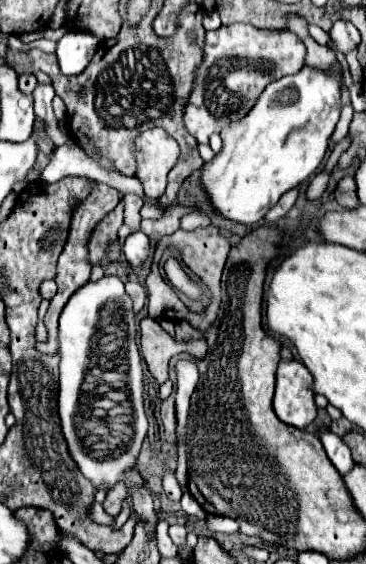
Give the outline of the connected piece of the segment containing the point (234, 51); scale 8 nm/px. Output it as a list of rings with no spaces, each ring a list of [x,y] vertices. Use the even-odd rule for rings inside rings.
[[[233,23],[207,31],[203,61],[197,67],[193,93],[183,113],[187,131],[199,143],[207,143],[227,123],[245,117],[269,83],[297,73],[303,65],[305,45],[289,29],[257,29],[247,23]]]

